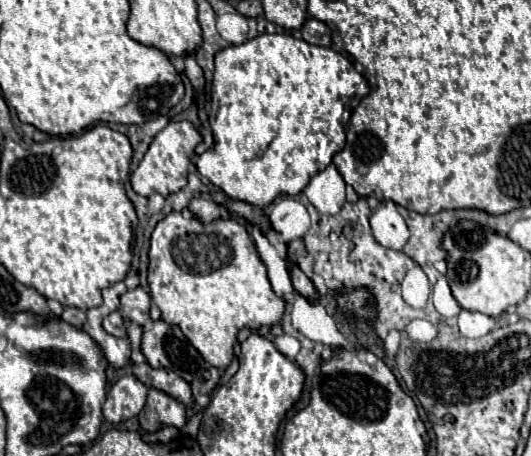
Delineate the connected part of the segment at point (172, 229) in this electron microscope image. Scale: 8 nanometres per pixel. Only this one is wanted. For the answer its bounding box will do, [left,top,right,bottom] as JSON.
[147,213,285,371]

